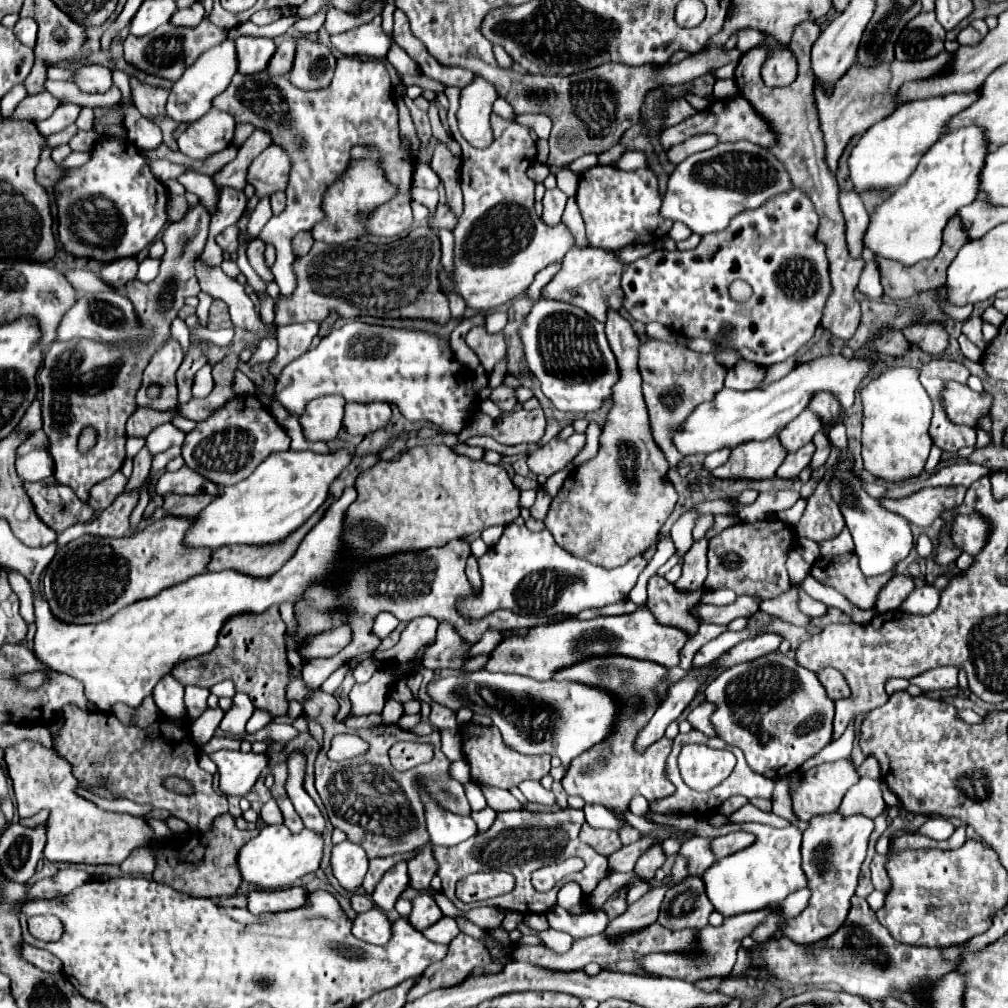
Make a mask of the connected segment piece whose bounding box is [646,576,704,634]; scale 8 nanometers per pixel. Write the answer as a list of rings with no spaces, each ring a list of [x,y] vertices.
[[[652,576],[648,582],[648,610],[660,620],[670,622],[670,626],[682,626],[690,634],[698,632],[698,622],[690,616],[690,608],[700,602],[703,590],[678,592],[674,584],[666,582],[662,576]]]

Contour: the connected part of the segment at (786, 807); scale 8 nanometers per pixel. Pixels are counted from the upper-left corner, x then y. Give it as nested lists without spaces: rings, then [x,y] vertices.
[[[786,777],[780,778],[775,781],[772,800],[770,800],[770,798],[754,798],[754,800],[750,800],[750,802],[752,802],[756,808],[760,808],[762,812],[773,812],[774,814],[787,819],[804,832],[806,824],[801,820],[798,820],[798,817],[792,810],[788,783],[789,781]]]

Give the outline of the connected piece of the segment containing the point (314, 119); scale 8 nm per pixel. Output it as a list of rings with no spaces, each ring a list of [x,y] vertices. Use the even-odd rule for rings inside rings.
[[[340,58],[336,64],[336,72],[332,82],[326,88],[320,90],[298,90],[294,84],[290,84],[288,78],[284,76],[272,76],[268,72],[258,72],[258,74],[234,74],[230,86],[218,94],[212,100],[212,106],[228,112],[230,116],[234,116],[236,122],[250,122],[260,130],[266,130],[272,134],[274,144],[280,144],[282,148],[288,150],[290,158],[294,160],[292,172],[290,172],[290,184],[286,188],[288,194],[288,206],[286,210],[268,220],[268,224],[262,228],[262,232],[258,234],[258,238],[264,244],[272,244],[276,248],[276,262],[272,266],[272,274],[276,278],[276,284],[280,286],[280,294],[284,298],[290,298],[296,290],[296,274],[292,268],[292,262],[296,260],[294,252],[292,252],[292,238],[300,232],[300,230],[312,230],[314,222],[322,220],[322,210],[318,210],[318,206],[322,204],[322,194],[326,192],[326,186],[330,186],[330,182],[334,182],[334,178],[338,178],[338,174],[342,174],[342,170],[346,170],[346,162],[350,162],[350,148],[354,144],[376,144],[382,152],[382,166],[388,174],[388,178],[392,182],[396,182],[400,186],[400,190],[404,194],[400,194],[398,198],[394,198],[394,202],[388,202],[386,206],[378,208],[374,212],[374,218],[368,218],[366,228],[369,235],[400,237],[405,236],[410,230],[412,224],[412,210],[410,210],[410,184],[412,184],[412,160],[408,160],[402,152],[398,144],[398,108],[394,104],[394,96],[392,96],[392,82],[388,76],[388,70],[384,66],[384,62],[380,60],[358,60],[358,58]]]

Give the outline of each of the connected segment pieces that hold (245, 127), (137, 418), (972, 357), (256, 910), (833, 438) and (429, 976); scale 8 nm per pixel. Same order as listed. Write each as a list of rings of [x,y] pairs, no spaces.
[[[238,124],[236,126],[236,134],[234,134],[234,146],[236,148],[240,148],[242,144],[244,144],[244,140],[250,136],[254,132],[254,126],[250,126],[250,124]]]
[[[138,408],[138,410],[130,416],[130,420],[128,420],[128,424],[126,424],[126,432],[128,432],[128,436],[146,438],[146,434],[150,434],[156,426],[160,426],[160,424],[164,424],[164,422],[170,422],[172,416],[174,416],[174,412],[166,416],[166,414],[162,414],[162,412],[150,410],[150,408]]]
[[[964,334],[958,338],[958,342],[960,342],[960,352],[964,354],[964,358],[968,358],[970,362],[980,362],[982,350],[976,344],[972,344]]]
[[[300,886],[282,890],[252,890],[248,894],[248,910],[256,916],[266,912],[296,910],[302,904],[304,904],[304,890]]]
[[[838,424],[838,426],[834,426],[834,430],[830,430],[830,442],[834,444],[834,446],[838,446],[840,448],[840,452],[844,452],[846,448],[848,448],[848,440],[846,440],[846,428],[842,426],[842,424]]]
[[[458,934],[450,942],[446,958],[436,962],[434,966],[428,966],[428,970],[422,974],[422,978],[416,980],[416,984],[410,988],[408,1002],[422,998],[430,990],[460,982],[474,968],[486,966],[488,962],[492,962],[492,958],[482,942],[474,940],[472,936]]]

